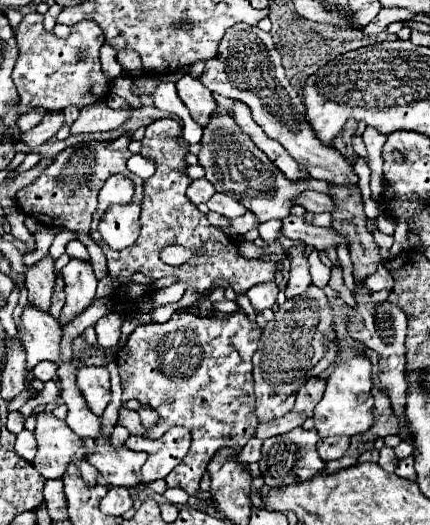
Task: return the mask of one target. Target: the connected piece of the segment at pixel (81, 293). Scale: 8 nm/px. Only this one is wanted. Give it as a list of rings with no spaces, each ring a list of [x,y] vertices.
[[[71,259],[61,273],[65,279],[67,301],[59,315],[59,323],[67,325],[93,303],[95,291],[97,291],[97,279],[93,275],[91,263],[85,263],[79,259]]]

